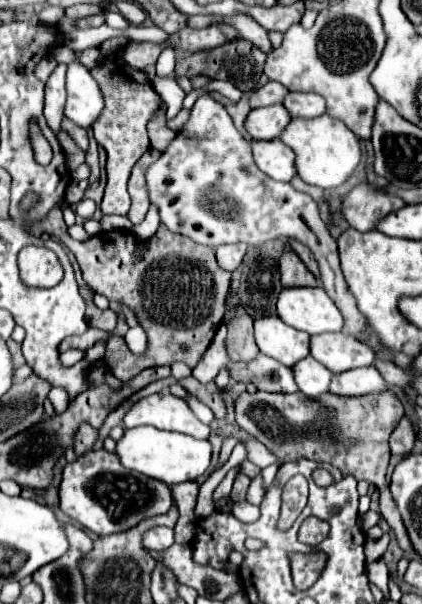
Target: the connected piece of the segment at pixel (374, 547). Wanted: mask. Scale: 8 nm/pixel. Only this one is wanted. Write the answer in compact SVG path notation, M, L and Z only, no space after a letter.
M386 533L377 539L377 541L367 541L365 543L365 557L367 557L367 563L373 563L373 561L379 561L387 549L387 543L389 543L389 534Z

